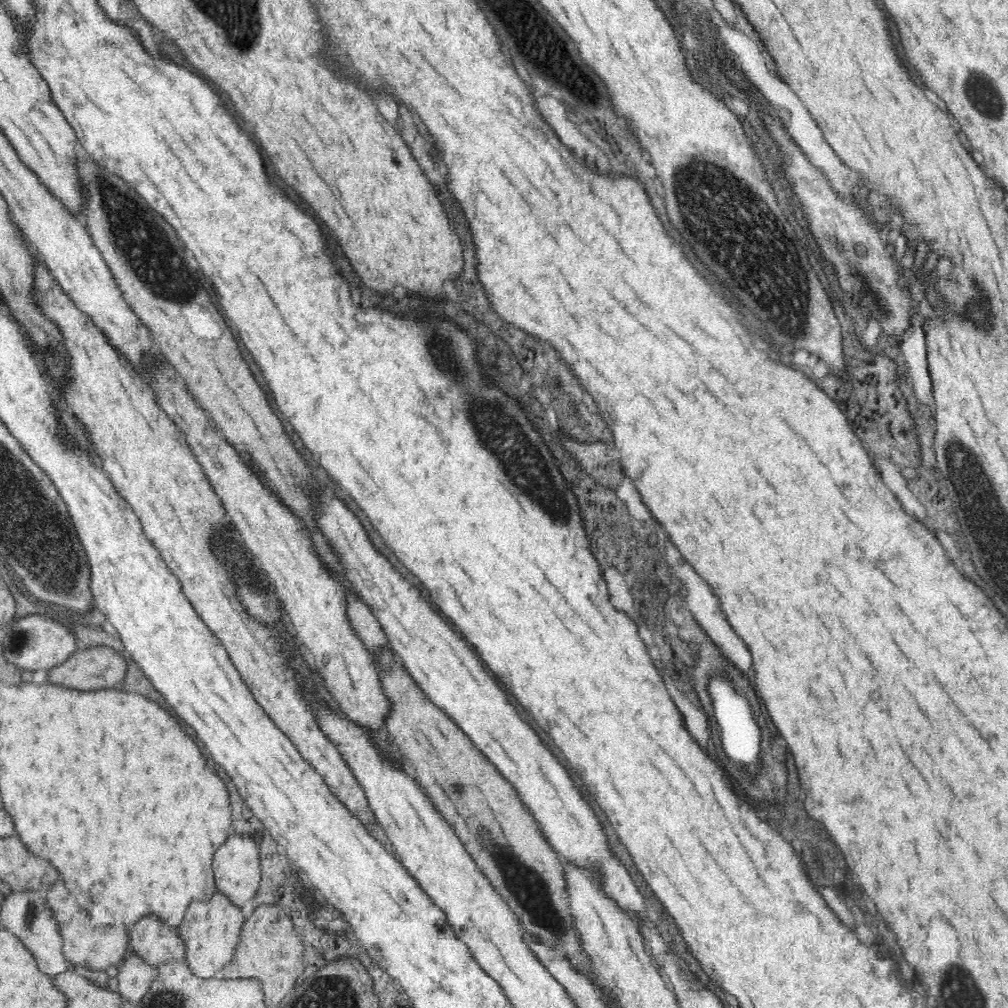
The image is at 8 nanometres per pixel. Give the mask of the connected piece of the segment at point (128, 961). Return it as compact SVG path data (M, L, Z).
M129 952L124 958L122 970L118 972L112 985L132 1007L148 992L158 976L159 971L156 967L146 963L140 955Z

